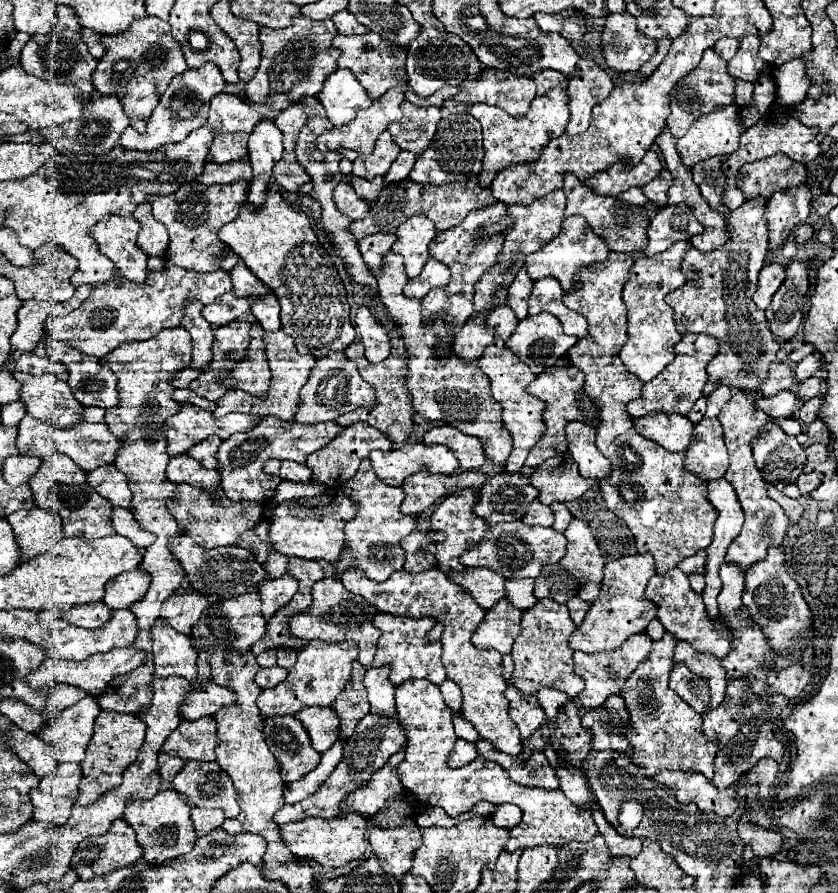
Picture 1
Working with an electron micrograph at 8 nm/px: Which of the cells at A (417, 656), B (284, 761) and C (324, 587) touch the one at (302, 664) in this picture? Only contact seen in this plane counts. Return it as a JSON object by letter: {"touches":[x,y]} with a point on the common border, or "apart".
{"A":"apart","B":{"touches":[280,716]},"C":{"touches":[338,642]}}

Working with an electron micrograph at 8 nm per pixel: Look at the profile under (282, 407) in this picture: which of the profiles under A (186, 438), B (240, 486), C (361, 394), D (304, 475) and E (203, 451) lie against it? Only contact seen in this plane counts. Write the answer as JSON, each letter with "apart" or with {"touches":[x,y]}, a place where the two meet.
{"A":{"touches":[236,412]},"B":{"touches":[279,418]},"C":{"touches":[300,389]},"D":"apart","E":"apart"}

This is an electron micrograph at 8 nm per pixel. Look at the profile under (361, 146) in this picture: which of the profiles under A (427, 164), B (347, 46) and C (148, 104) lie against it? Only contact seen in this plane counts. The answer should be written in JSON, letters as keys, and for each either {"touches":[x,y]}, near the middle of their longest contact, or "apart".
{"A":"apart","B":{"touches":[386,91]},"C":"apart"}

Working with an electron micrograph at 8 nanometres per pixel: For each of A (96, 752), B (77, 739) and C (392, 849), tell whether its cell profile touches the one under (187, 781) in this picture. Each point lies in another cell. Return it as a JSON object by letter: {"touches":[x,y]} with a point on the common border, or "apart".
{"A":"apart","B":"apart","C":"apart"}

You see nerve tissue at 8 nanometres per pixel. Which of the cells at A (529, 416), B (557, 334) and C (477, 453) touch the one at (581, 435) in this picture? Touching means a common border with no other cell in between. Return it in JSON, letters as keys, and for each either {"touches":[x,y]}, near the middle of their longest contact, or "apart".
{"A":"apart","B":"apart","C":"apart"}

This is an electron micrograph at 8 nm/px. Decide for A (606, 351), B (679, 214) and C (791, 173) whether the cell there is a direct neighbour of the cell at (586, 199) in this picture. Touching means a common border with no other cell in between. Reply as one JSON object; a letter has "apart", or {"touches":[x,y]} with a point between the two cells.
{"A":{"touches":[621,252]},"B":{"touches":[647,235]},"C":"apart"}

